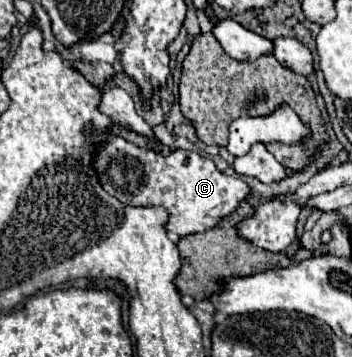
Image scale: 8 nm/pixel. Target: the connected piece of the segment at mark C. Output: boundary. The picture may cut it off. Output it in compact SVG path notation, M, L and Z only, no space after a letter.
M111 136L99 144L93 154L93 170L103 190L119 202L143 208L163 206L169 212L165 230L177 236L197 234L209 230L209 226L217 226L217 218L231 214L239 200L249 194L249 188L241 178L221 174L213 160L199 152L177 148L169 156L163 156L149 148L139 148L121 136Z

